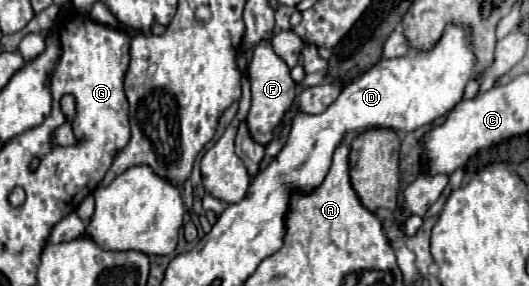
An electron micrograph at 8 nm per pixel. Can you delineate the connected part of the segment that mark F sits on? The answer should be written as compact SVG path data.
M265 38L259 42L253 50L253 58L249 62L249 76L251 76L251 110L247 114L247 126L253 136L253 140L267 144L273 140L273 130L281 124L283 114L291 106L295 98L295 82L289 74L289 66L275 54L271 46L271 38Z

